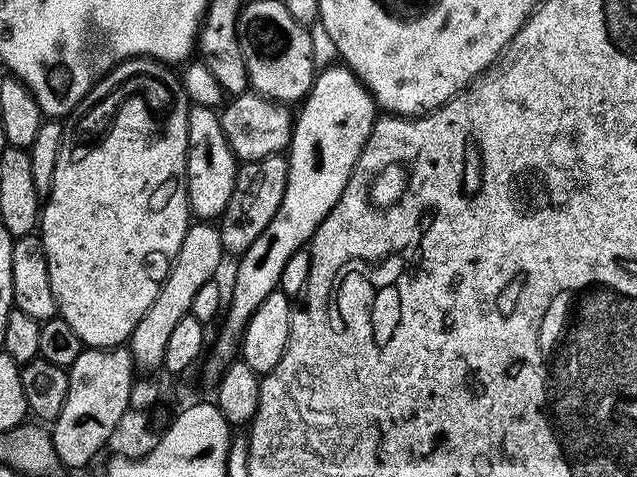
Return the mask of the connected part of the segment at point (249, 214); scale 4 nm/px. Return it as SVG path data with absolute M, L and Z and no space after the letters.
M281 154L270 158L258 158L241 163L236 169L234 190L226 210L218 218L222 246L229 257L238 258L258 239L258 234L274 222L278 206L282 206L282 196L286 194L288 181L288 157Z

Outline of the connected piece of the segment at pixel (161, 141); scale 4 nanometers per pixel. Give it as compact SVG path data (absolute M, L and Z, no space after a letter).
M136 56L133 60L122 62L111 68L106 75L82 98L82 102L63 121L64 137L62 150L58 154L58 166L54 166L54 182L42 204L38 234L44 243L46 258L50 266L50 290L54 290L56 310L59 319L70 322L74 334L83 344L90 348L119 348L127 345L130 334L138 322L142 322L142 314L150 310L154 298L158 298L158 290L166 278L172 265L172 259L178 254L178 246L182 246L182 238L186 238L186 230L190 223L188 206L188 109L190 101L184 90L181 77L176 76L171 67L161 64L159 60L150 60L146 56Z

